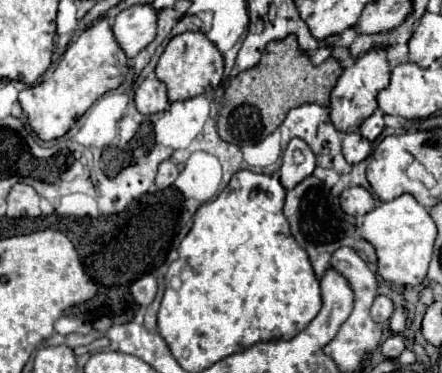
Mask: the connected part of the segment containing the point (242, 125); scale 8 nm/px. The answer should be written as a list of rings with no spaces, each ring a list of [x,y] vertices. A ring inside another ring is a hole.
[[[289,35],[281,41],[271,41],[265,47],[257,67],[241,71],[225,89],[223,107],[217,115],[219,137],[235,145],[259,143],[283,123],[289,109],[305,103],[329,105],[329,93],[335,87],[341,71],[339,61],[331,57],[315,67],[309,57],[299,51],[295,35]]]

